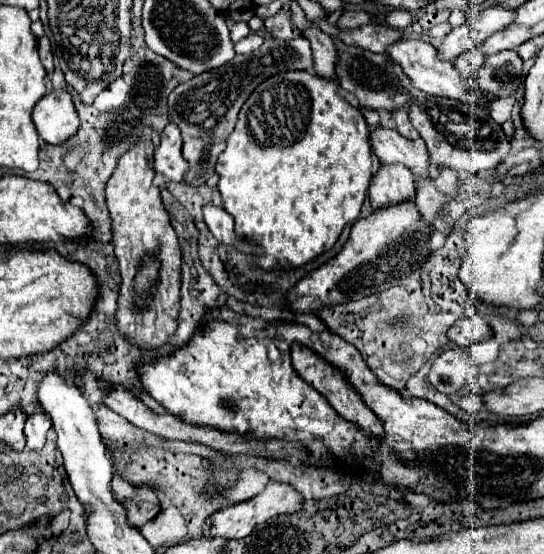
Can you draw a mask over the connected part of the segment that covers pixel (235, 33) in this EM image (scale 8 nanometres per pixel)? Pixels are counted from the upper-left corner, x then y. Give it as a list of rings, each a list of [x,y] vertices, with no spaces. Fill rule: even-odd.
[[[238,21],[233,24],[230,29],[230,36],[233,43],[240,41],[242,38],[250,34],[251,29],[248,26],[248,23],[243,21]]]

